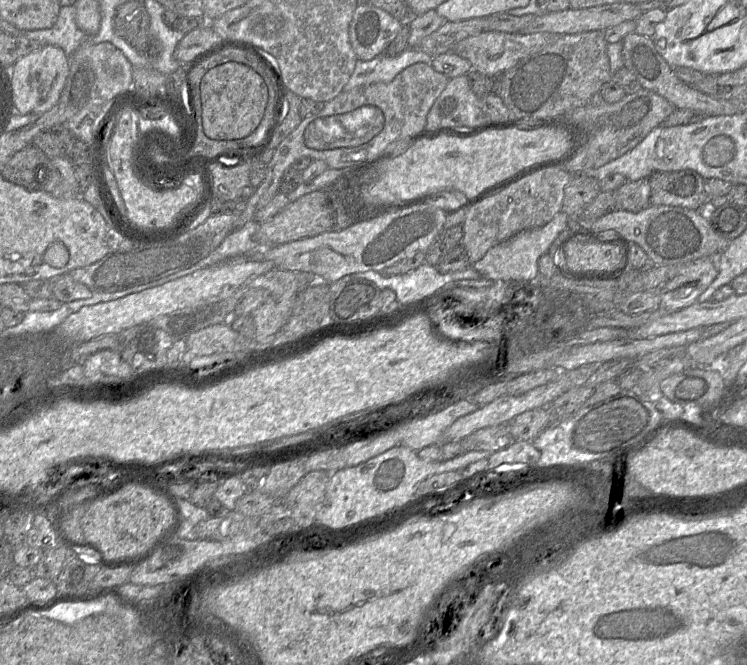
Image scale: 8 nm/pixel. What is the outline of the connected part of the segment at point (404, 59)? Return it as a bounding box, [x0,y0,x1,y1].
[342,48,432,92]

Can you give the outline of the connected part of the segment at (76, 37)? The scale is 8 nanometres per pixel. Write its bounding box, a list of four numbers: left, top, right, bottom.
[22,5,86,55]

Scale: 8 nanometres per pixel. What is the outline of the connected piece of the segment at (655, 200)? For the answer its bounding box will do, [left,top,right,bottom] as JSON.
[648,170,708,210]

